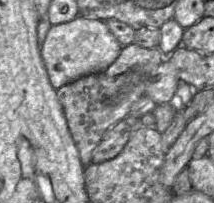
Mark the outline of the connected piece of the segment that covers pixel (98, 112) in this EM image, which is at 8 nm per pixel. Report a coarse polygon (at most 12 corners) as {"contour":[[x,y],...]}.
{"contour":[[131,43],[56,90],[84,166],[164,58]]}

